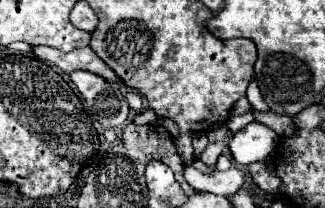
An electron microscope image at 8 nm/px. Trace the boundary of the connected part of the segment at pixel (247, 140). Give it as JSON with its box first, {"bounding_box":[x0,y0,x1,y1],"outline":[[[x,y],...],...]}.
{"bounding_box":[228,121,278,165],"outline":[[[254,121],[254,123],[248,123],[244,129],[240,129],[238,133],[234,133],[232,141],[228,147],[232,147],[232,157],[240,163],[240,165],[250,165],[250,163],[256,163],[256,161],[264,161],[270,151],[276,147],[278,143],[278,135]]]}

